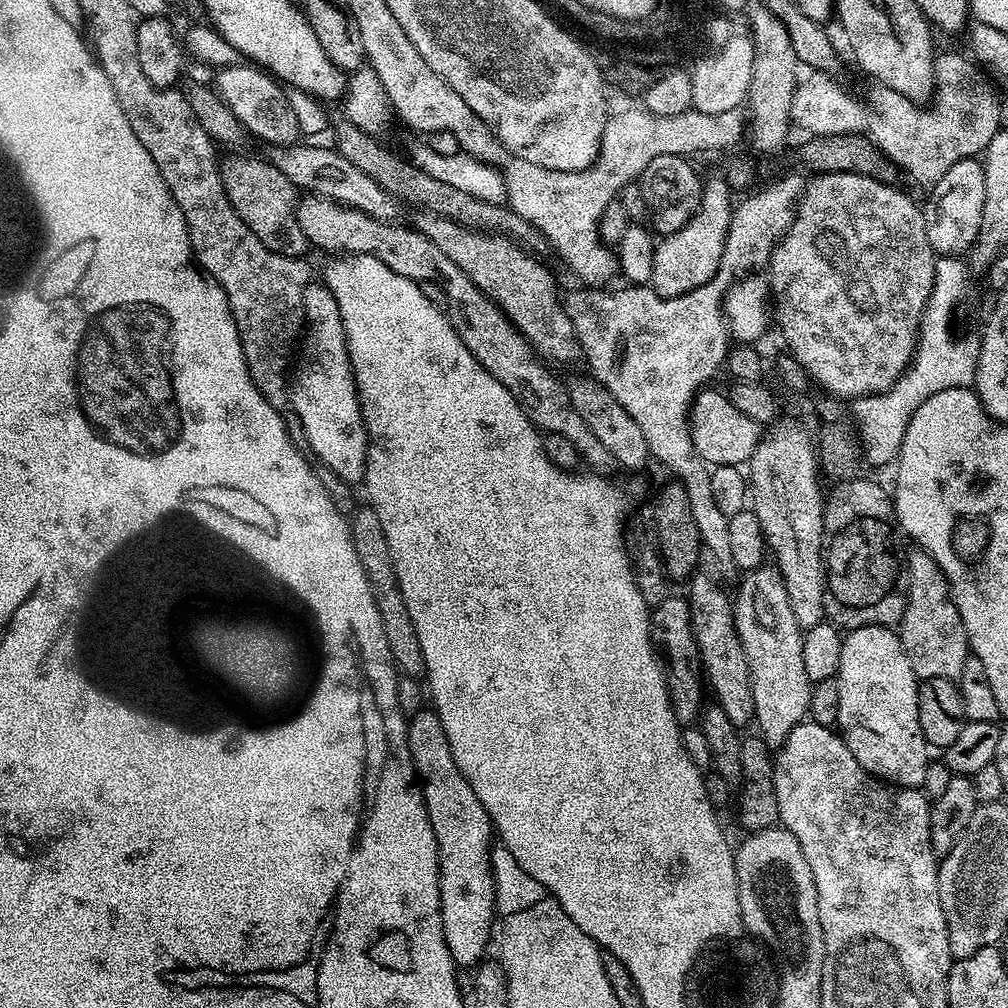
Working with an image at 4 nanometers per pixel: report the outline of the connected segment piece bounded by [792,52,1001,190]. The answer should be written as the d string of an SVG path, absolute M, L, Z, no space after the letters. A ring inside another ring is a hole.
M944 52L935 57L934 60L934 101L936 105L933 108L924 108L923 103L906 98L902 94L898 94L898 90L890 90L883 86L872 86L869 90L868 96L872 99L872 104L868 100L859 100L852 92L847 92L838 81L835 80L835 75L827 72L818 72L815 70L807 73L808 80L801 79L796 85L796 93L794 94L794 102L792 103L792 124L795 127L809 128L813 137L818 136L864 136L869 140L873 146L880 151L880 153L892 163L897 169L904 171L910 179L916 184L921 184L924 190L931 189L932 185L938 182L938 178L942 178L942 174L946 174L946 170L950 170L950 166L954 166L954 162L959 160L967 160L969 158L976 158L983 153L988 144L994 138L994 134L1000 131L1000 119L998 118L998 110L1000 109L1001 97L998 95L996 85L985 75L983 71L967 55L963 56L960 52Z

